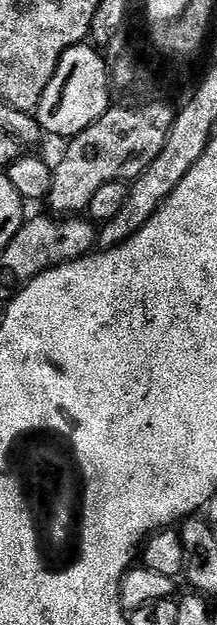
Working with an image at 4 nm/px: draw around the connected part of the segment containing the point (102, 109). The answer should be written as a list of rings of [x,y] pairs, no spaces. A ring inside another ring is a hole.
[[[86,42],[71,46],[63,54],[63,58],[59,58],[55,74],[51,82],[47,82],[47,90],[43,90],[43,98],[39,98],[39,106],[35,113],[46,137],[75,137],[109,111],[111,107],[109,68],[106,57],[96,51],[100,52],[92,43]]]

